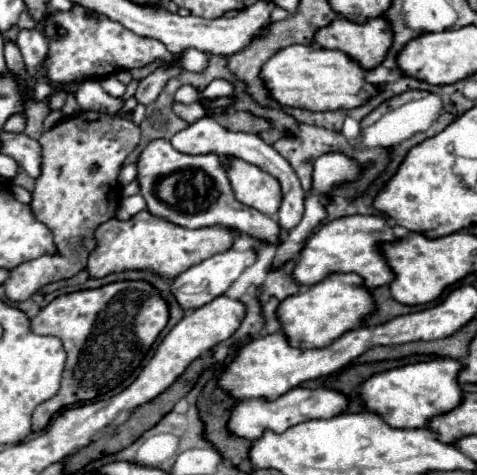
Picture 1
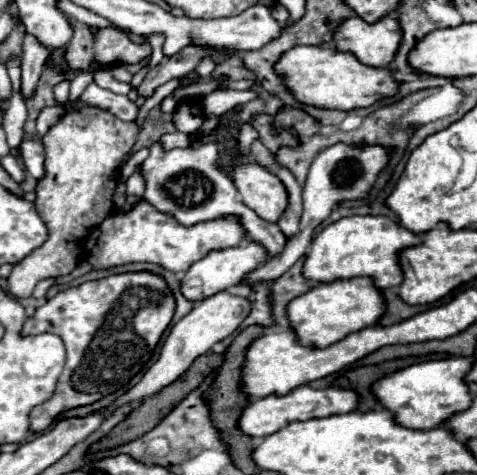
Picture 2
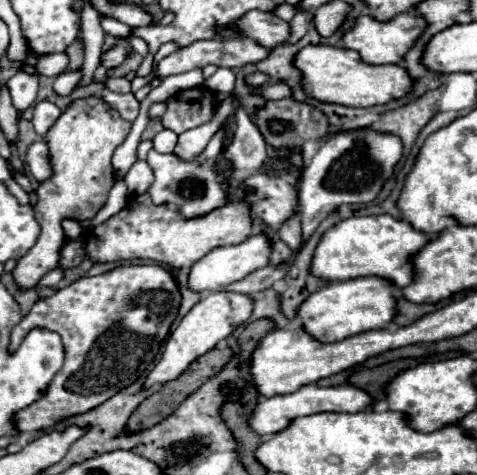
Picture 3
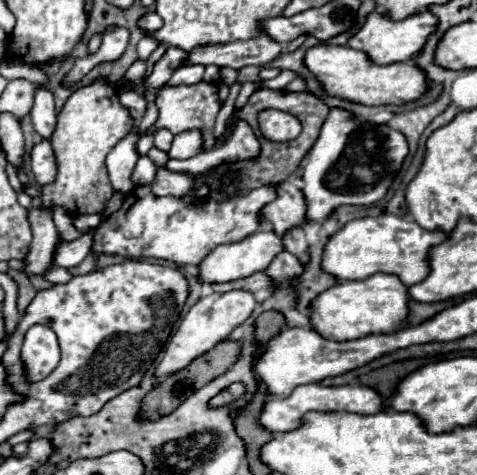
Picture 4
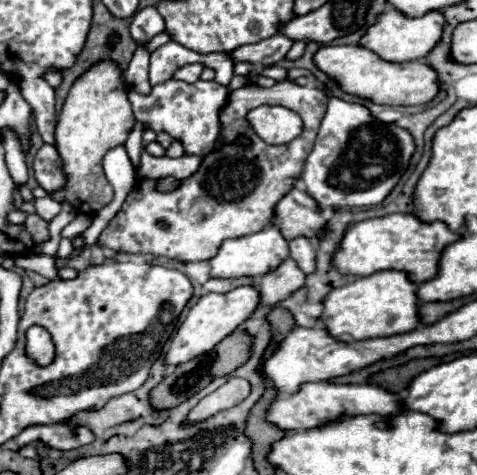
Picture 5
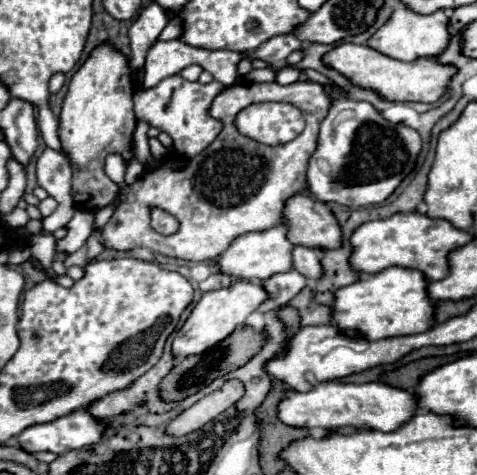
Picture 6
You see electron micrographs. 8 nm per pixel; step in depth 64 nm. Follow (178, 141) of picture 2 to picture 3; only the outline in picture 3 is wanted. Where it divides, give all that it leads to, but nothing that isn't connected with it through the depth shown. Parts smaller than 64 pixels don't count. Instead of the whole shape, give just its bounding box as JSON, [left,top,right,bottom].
[154,130,178,152]

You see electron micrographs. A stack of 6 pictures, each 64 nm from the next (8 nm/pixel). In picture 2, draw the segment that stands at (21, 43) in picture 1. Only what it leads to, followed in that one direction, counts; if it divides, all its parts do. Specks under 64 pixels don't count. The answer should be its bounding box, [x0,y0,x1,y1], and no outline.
[20,36,48,100]

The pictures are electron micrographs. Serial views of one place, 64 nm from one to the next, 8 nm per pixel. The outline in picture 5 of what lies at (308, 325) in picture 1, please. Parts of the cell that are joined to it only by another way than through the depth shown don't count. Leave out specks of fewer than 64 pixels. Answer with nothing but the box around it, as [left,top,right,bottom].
[322,270,420,342]

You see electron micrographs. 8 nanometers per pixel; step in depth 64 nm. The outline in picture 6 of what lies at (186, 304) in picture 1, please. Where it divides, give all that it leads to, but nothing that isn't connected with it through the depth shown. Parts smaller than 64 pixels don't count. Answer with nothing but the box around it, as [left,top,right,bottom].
[218,224,294,280]

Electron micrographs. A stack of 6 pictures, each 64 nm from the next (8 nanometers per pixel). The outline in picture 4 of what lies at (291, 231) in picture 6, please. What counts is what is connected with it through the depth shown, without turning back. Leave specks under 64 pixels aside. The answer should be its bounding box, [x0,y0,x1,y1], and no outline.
[262,182,308,236]

